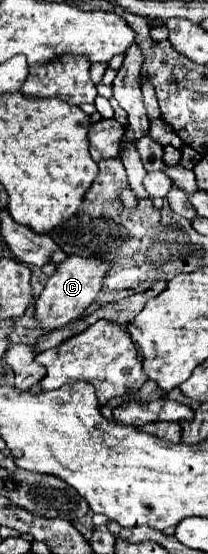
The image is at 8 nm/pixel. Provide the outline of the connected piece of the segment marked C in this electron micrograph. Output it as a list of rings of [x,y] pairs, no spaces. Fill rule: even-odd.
[[[77,254],[67,256],[63,262],[57,264],[55,274],[47,280],[43,292],[37,300],[37,306],[35,306],[37,320],[49,328],[65,326],[65,324],[77,320],[85,312],[85,308],[95,300],[95,296],[99,294],[109,270],[111,270],[111,264],[99,262],[99,258],[79,258]]]

